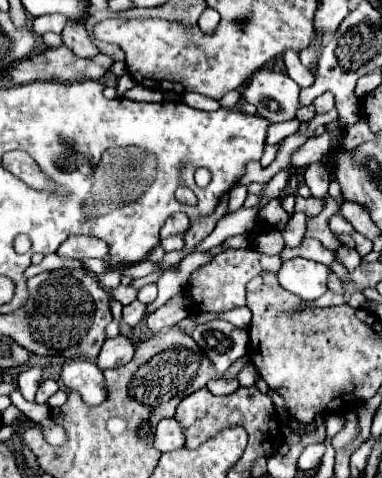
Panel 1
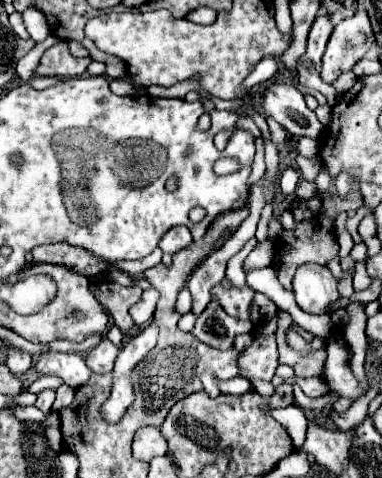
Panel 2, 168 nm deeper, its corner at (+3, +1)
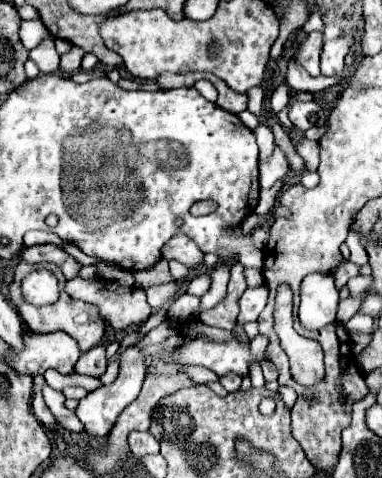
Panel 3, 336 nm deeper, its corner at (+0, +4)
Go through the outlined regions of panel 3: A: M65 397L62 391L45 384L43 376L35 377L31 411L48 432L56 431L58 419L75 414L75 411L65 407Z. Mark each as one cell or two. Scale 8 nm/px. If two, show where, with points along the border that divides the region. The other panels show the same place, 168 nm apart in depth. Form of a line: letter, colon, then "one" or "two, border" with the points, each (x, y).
A: two, border (44, 383), (40, 389), (43, 402), (57, 419)

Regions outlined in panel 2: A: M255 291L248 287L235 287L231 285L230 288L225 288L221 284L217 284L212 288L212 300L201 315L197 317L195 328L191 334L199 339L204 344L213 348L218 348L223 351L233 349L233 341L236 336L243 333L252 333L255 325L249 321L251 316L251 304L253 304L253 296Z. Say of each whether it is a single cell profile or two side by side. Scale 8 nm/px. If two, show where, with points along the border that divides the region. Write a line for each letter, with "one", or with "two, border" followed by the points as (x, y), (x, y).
A: two, border (212, 297), (229, 314), (248, 320)

